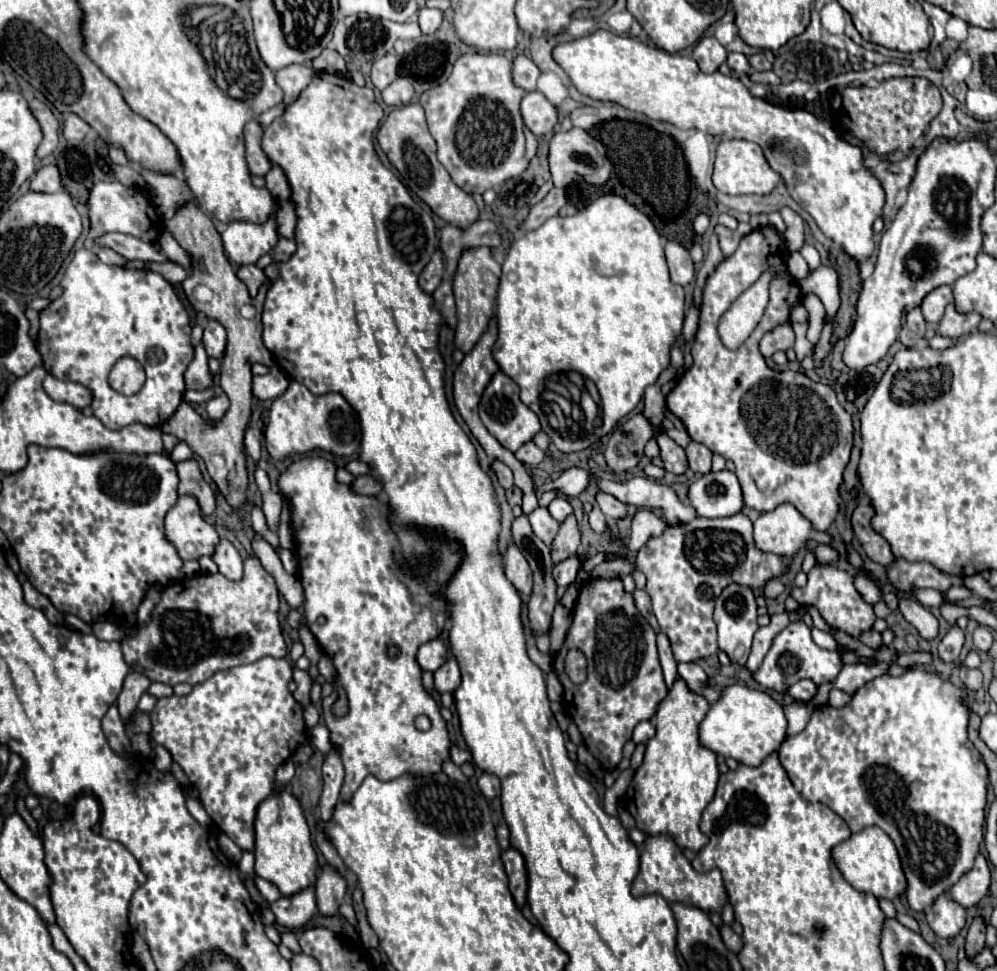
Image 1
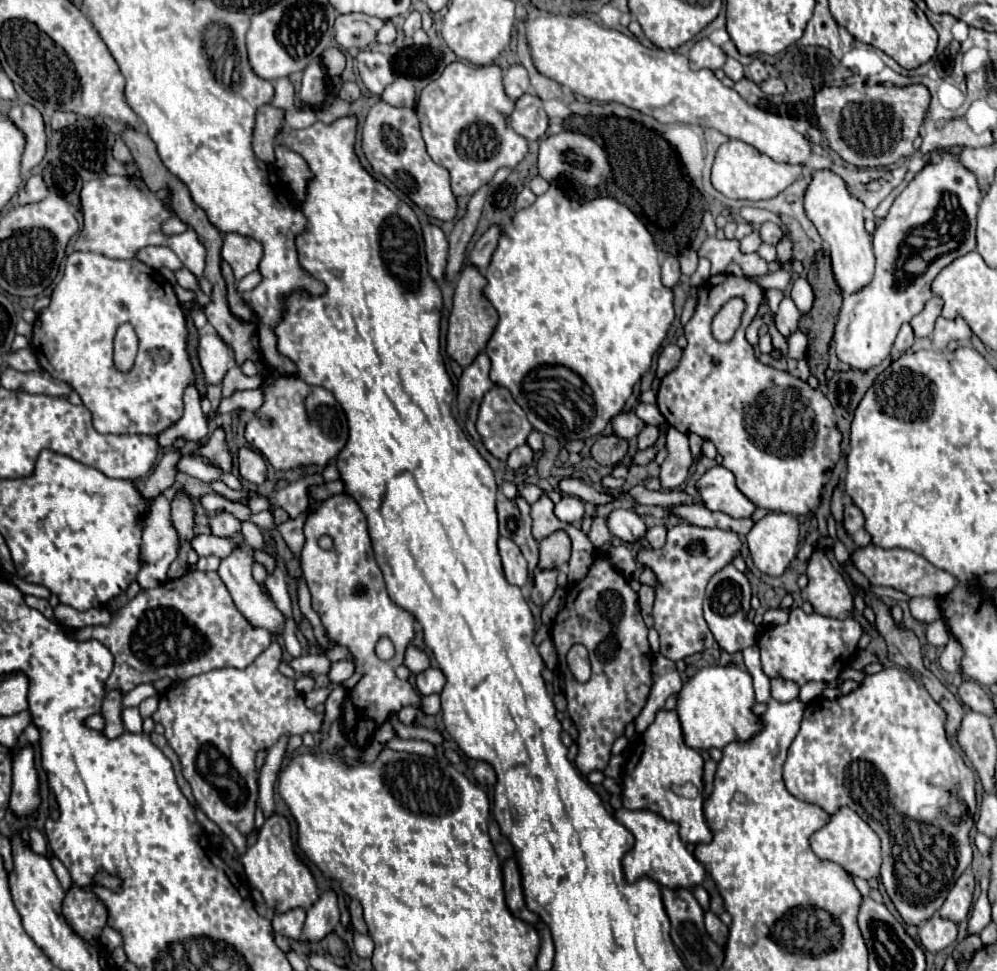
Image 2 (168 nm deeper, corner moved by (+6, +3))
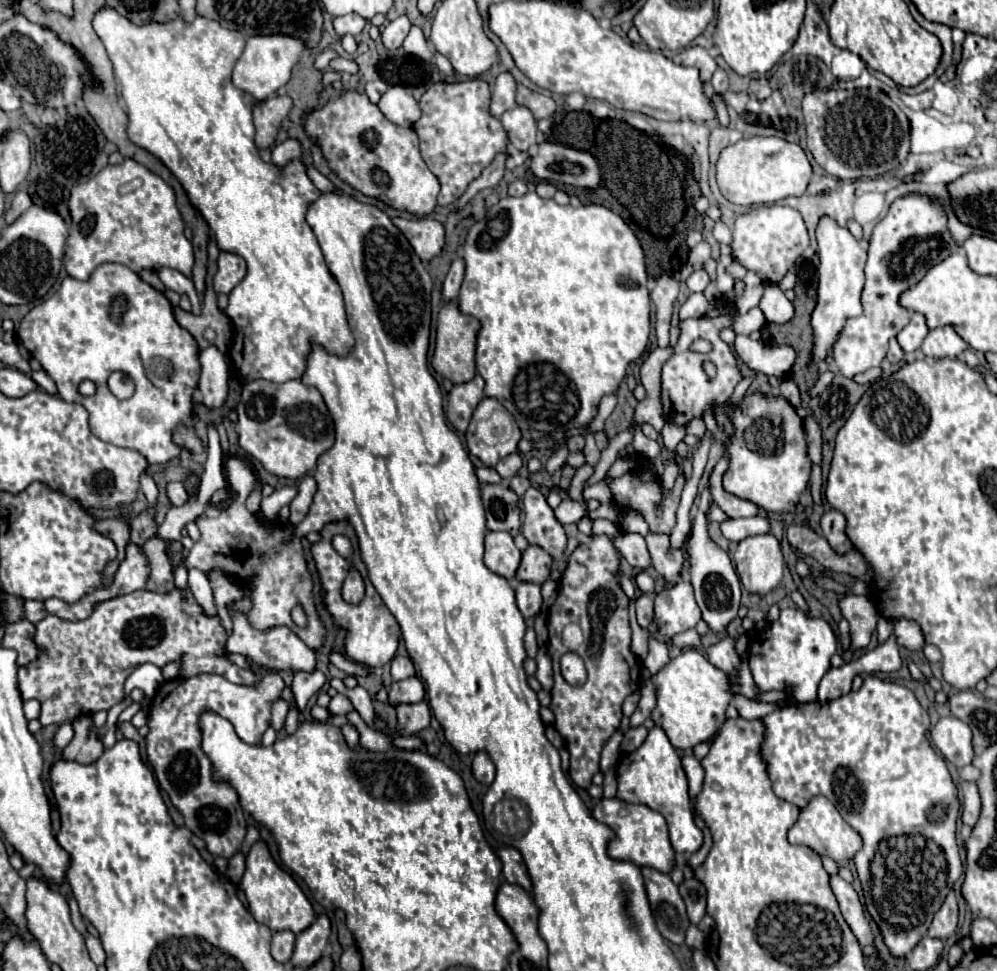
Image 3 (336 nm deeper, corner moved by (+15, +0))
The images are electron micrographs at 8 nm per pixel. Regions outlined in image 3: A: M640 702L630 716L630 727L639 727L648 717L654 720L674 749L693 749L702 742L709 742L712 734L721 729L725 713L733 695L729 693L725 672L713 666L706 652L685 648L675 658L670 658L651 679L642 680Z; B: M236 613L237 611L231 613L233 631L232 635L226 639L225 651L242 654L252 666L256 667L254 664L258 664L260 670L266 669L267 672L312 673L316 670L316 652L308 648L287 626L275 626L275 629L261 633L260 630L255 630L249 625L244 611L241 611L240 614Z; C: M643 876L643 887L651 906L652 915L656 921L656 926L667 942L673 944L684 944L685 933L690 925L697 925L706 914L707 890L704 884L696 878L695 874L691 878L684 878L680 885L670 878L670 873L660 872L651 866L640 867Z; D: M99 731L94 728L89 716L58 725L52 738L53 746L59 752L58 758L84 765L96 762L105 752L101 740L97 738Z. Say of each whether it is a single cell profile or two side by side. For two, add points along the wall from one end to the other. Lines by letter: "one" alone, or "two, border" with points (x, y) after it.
A: two, border (651, 678), (652, 692), (655, 696), (655, 705), (650, 712), (651, 716)
B: one
C: two, border (679, 885), (678, 893), (683, 902), (687, 919), (691, 924)
D: two, border (71, 722), (73, 736), (59, 752)

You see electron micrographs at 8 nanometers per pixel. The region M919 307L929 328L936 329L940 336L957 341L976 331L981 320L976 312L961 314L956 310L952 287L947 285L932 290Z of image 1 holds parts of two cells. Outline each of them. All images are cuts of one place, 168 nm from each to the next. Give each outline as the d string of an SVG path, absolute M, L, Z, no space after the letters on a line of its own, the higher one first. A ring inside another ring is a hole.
M947 285L939 286L925 296L919 307L929 328L937 329L941 319L943 319L946 307L950 303L954 303L954 297L952 287Z
M950 303L945 309L943 319L941 319L936 332L940 336L959 341L976 331L980 320L980 314L976 312L961 314L956 310L954 303Z

